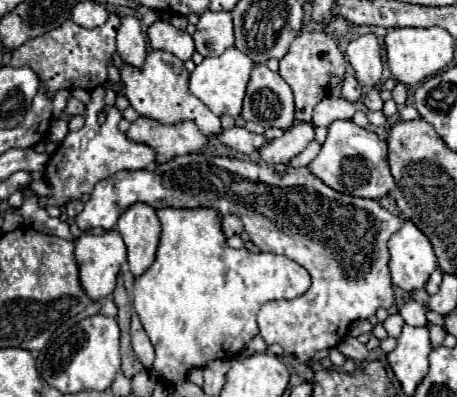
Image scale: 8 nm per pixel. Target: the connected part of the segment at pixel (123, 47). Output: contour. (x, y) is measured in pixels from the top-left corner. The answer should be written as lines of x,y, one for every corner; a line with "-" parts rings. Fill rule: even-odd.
122,17
116,43
118,43
118,55
124,63
132,67
140,67
140,63
144,63
148,55
146,47
148,41
146,33
142,31
142,23
136,17

